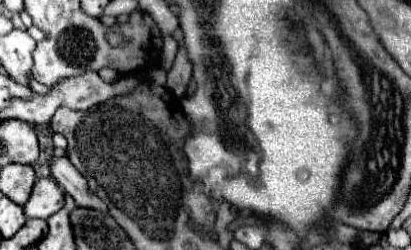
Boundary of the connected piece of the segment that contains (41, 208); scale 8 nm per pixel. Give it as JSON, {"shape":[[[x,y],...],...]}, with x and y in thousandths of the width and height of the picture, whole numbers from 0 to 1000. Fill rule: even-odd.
{"shape":[[[92,712],[58,824],[63,872],[117,872],[156,824],[156,768],[127,712]]]}

